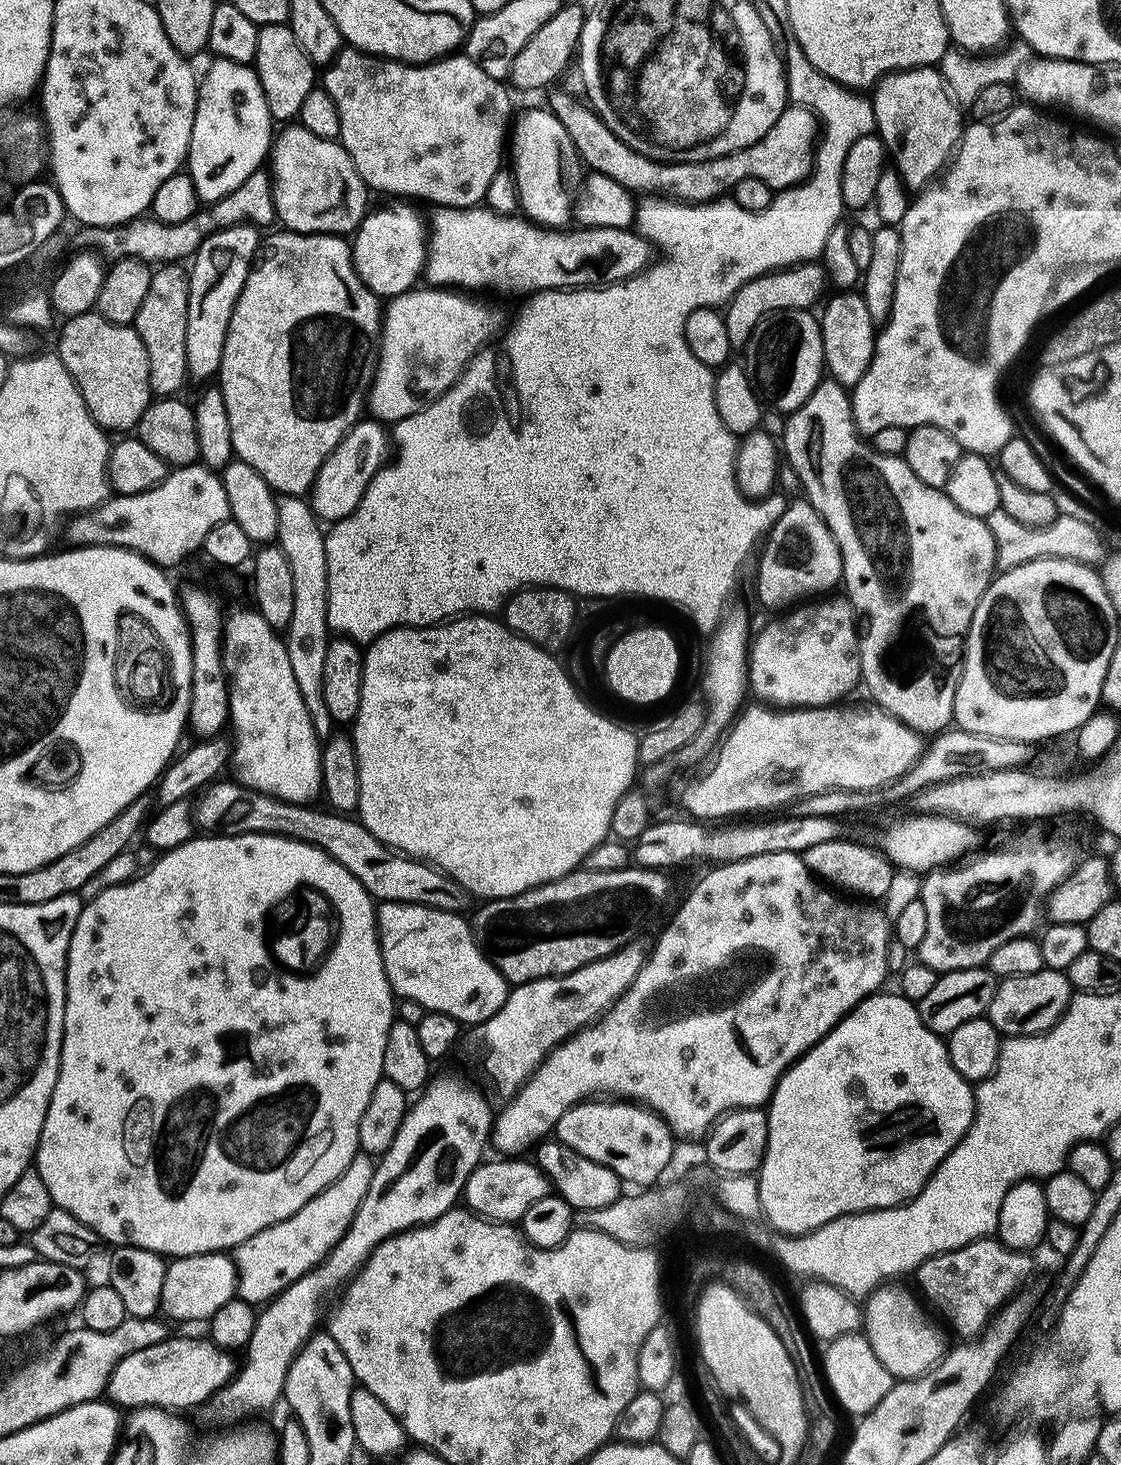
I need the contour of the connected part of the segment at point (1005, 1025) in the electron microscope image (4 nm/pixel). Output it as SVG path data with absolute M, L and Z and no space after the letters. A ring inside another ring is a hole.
M1045 970L1038 974L1024 974L1022 978L1000 980L990 1002L986 1019L1000 1032L1001 1037L1040 1036L1048 1032L1066 1014L1072 1005L1074 989L1067 971Z

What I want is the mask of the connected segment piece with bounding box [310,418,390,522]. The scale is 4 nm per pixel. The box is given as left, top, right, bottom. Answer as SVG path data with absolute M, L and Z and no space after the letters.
M365 418L340 443L338 450L330 454L310 493L312 511L321 521L345 520L350 514L354 514L354 510L358 510L370 482L374 482L376 475L383 472L389 463L388 444L390 448L389 429L375 419Z

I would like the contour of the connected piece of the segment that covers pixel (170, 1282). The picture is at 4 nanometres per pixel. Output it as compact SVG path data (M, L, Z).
M228 1254L211 1256L181 1256L168 1264L166 1287L162 1290L162 1312L172 1320L181 1320L184 1324L210 1322L222 1306L237 1299L236 1261Z

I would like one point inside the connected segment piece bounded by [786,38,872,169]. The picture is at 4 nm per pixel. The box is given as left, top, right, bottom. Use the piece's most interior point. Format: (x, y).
(837, 108)

